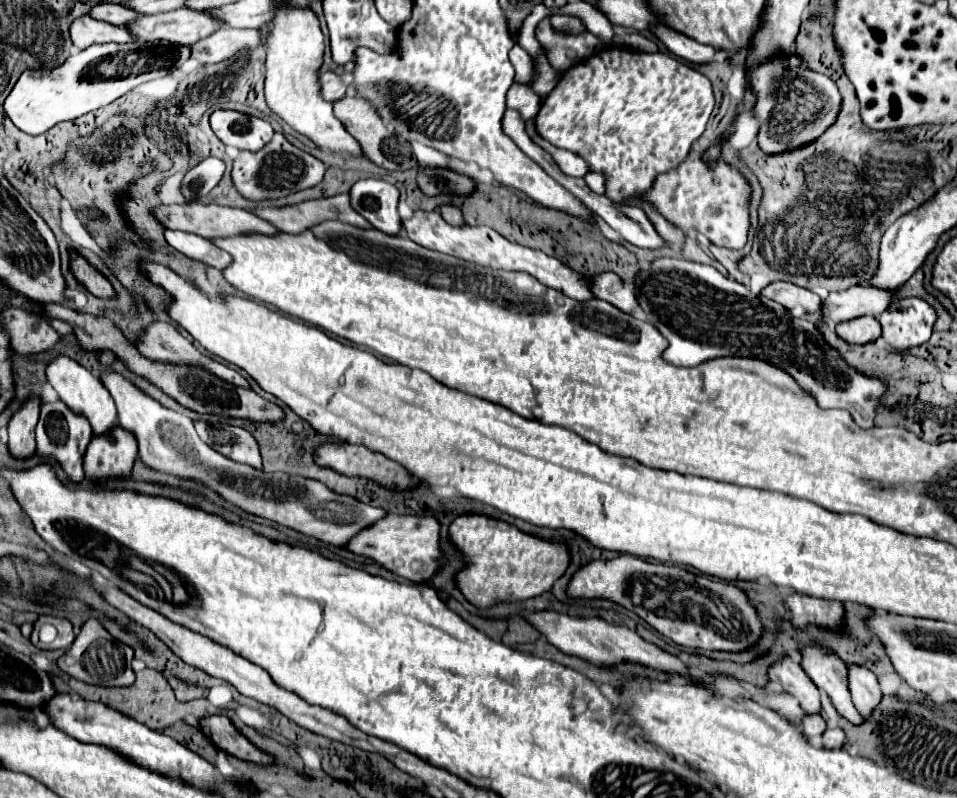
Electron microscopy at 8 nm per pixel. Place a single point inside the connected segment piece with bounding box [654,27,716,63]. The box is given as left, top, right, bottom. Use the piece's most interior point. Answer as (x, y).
(680, 45)

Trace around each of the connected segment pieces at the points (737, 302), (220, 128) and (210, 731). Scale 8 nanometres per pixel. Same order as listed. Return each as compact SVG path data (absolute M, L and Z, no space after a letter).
M656 259L648 269L640 271L636 297L616 273L600 273L586 279L592 283L594 297L612 303L624 313L632 313L640 303L646 319L668 339L668 349L662 353L662 359L668 363L694 367L696 363L724 355L768 359L796 377L800 387L808 389L820 401L820 407L846 409L862 429L874 425L874 407L884 393L884 385L846 365L838 351L826 345L816 323L790 317L782 305L750 293L718 269L684 259Z
M218 109L210 115L210 127L224 145L242 151L260 151L274 135L268 121L226 109Z
M214 715L202 719L202 733L214 741L214 745L230 755L236 755L244 761L254 761L260 765L272 763L272 757L260 749L256 749L244 735L240 735L228 717Z

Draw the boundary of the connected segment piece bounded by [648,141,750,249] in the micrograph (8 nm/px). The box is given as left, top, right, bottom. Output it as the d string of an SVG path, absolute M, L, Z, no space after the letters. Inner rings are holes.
M696 141L692 145L690 155L684 163L680 163L676 171L668 171L668 175L660 175L660 179L656 179L656 187L648 191L648 201L684 233L690 227L696 227L712 243L730 249L740 249L744 247L748 235L750 187L746 179L722 159L718 159L714 167L704 163L700 159L702 153L704 147Z

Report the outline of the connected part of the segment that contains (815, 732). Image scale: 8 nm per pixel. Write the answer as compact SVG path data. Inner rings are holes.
M808 713L808 715L802 715L802 733L806 737L818 737L822 731L826 729L826 721L816 713Z

